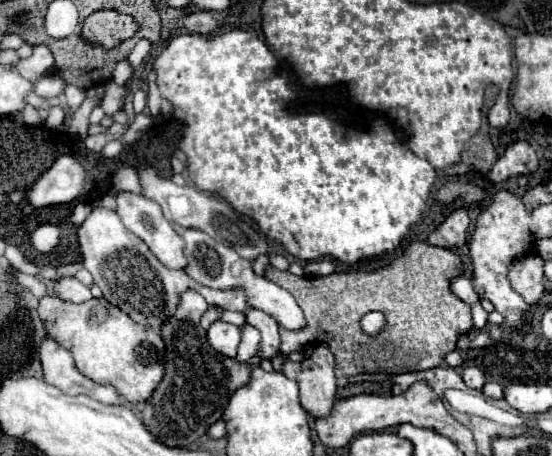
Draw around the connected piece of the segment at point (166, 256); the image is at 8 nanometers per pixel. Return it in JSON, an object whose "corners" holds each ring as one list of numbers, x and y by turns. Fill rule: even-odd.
{"corners":[[113,192,115,198,117,198,117,214,119,218,123,220,123,224,135,234,139,236,147,246,149,250,171,270,185,270,187,268,187,258,183,254,183,248,185,248,185,242,183,238,173,230,171,222,165,220,161,208,151,202,149,198,145,196,137,196,137,194,131,194,131,192]]}

